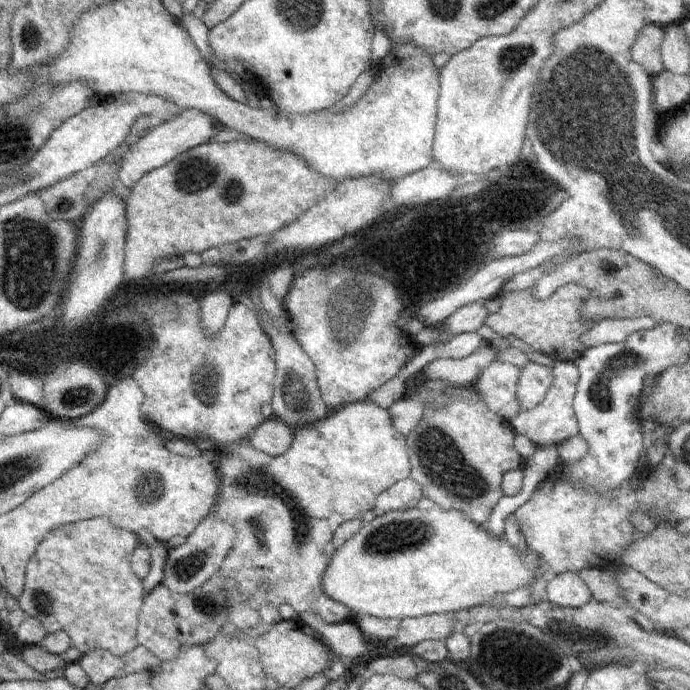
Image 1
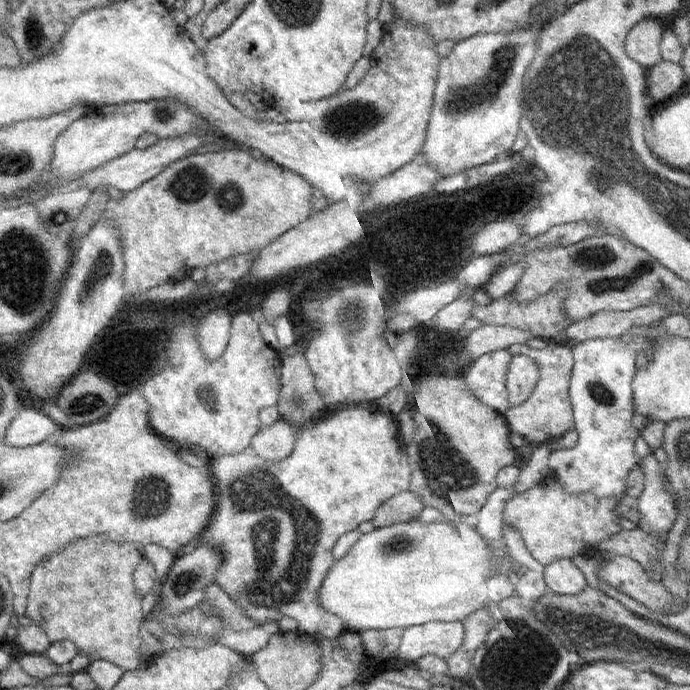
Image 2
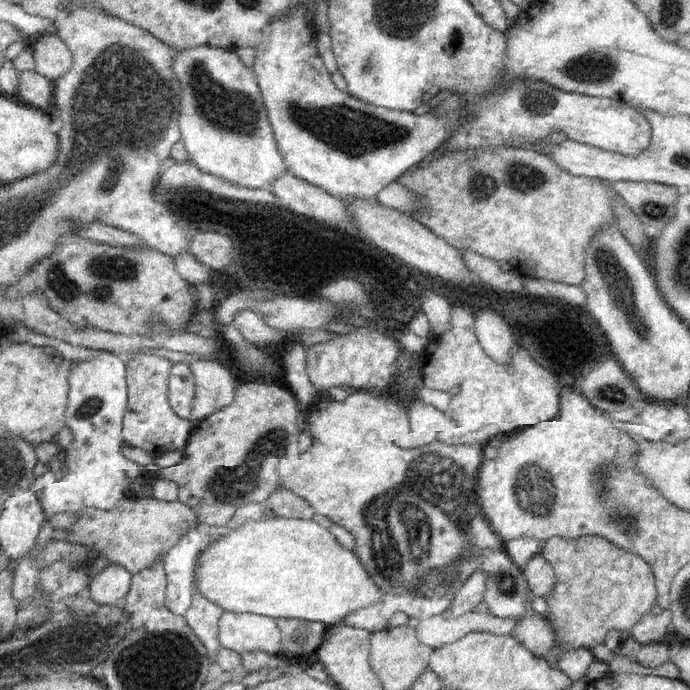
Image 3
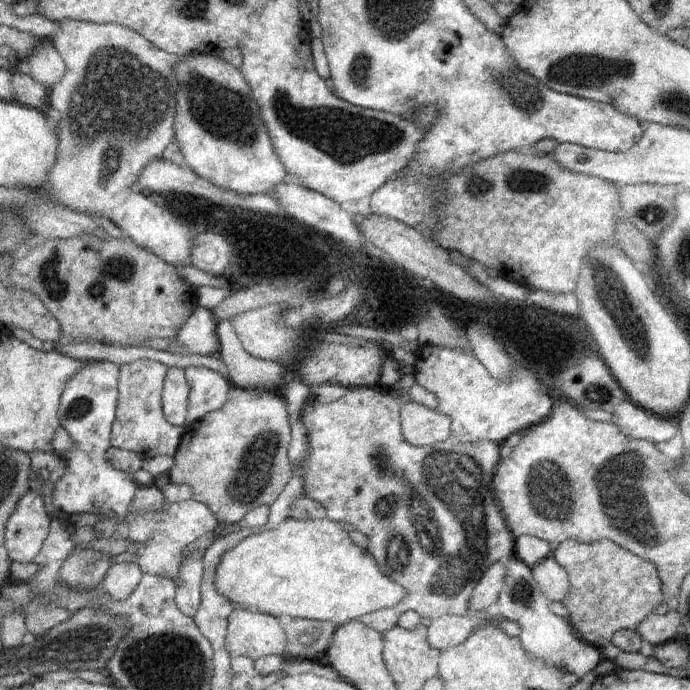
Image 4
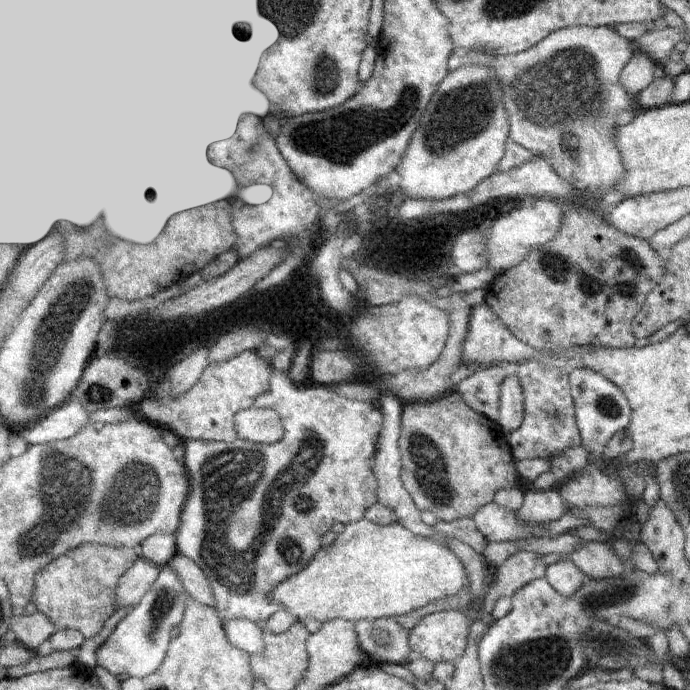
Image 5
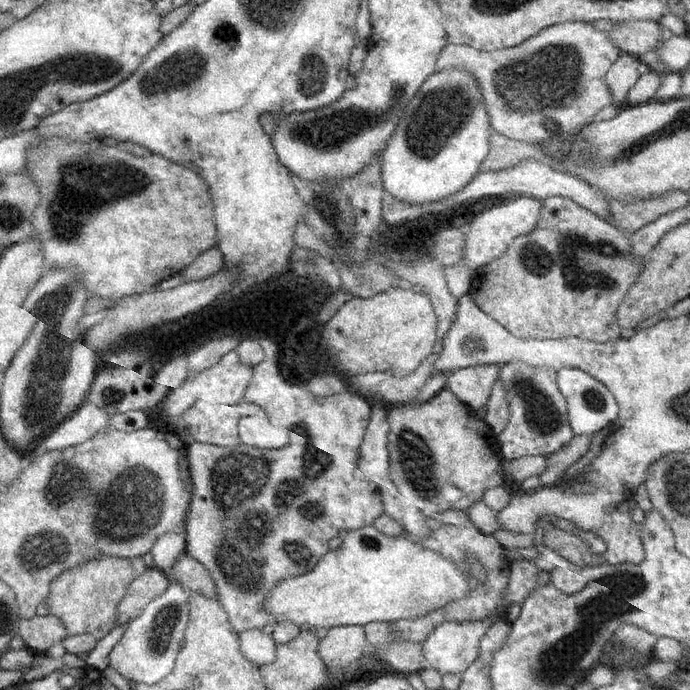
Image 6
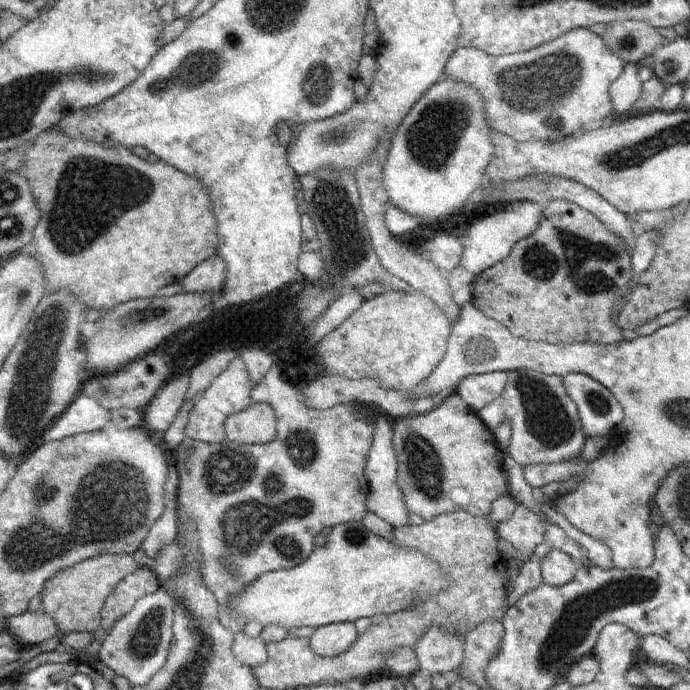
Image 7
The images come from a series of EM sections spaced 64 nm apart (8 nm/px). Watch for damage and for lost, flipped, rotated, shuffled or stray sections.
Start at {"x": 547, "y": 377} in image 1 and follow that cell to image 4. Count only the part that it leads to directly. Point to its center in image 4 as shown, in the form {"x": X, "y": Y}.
{"x": 173, "y": 399}

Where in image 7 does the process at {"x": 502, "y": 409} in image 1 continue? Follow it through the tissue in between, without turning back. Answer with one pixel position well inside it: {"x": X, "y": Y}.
{"x": 480, "y": 390}

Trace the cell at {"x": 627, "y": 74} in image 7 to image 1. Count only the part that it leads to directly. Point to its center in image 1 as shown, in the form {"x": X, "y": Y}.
{"x": 647, "y": 50}

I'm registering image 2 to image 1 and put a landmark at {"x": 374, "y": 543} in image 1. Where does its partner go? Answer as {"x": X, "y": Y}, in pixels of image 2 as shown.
{"x": 378, "y": 552}

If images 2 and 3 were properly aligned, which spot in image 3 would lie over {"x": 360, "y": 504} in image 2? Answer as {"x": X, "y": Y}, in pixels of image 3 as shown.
{"x": 323, "y": 496}

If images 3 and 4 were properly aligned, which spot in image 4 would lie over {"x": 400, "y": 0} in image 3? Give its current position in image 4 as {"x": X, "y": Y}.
{"x": 390, "y": 1}

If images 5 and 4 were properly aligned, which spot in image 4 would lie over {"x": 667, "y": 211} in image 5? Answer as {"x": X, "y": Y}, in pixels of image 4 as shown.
{"x": 22, "y": 211}

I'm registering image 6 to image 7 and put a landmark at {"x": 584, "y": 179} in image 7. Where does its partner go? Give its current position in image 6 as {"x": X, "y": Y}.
{"x": 574, "y": 174}

